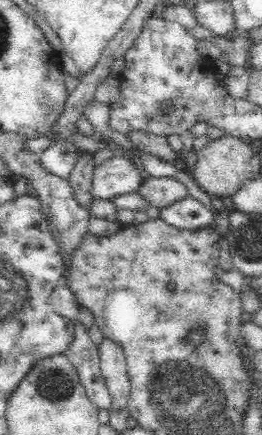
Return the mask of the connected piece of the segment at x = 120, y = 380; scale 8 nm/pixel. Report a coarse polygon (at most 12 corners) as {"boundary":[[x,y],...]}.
{"boundary":[[104,337],[97,347],[112,399],[124,409],[131,393],[124,349]]}

